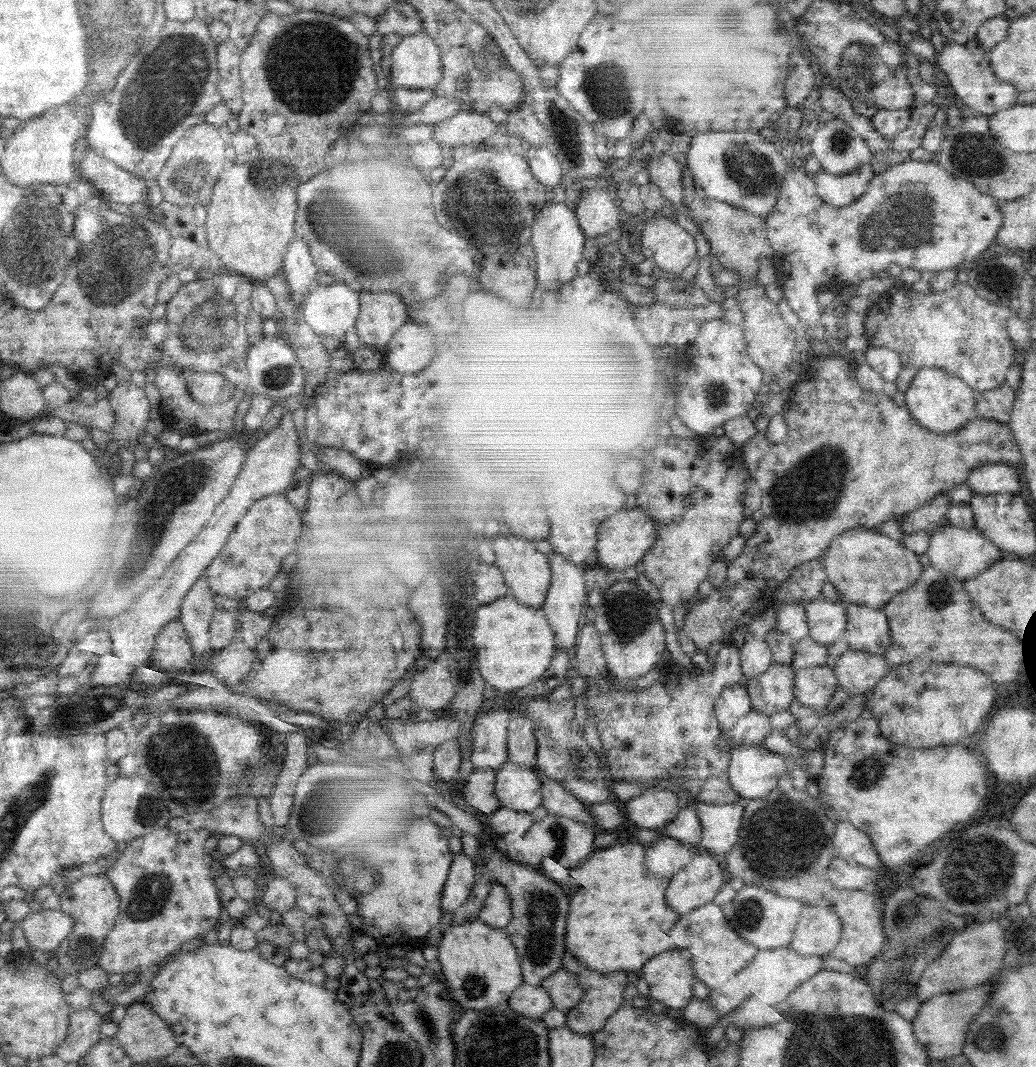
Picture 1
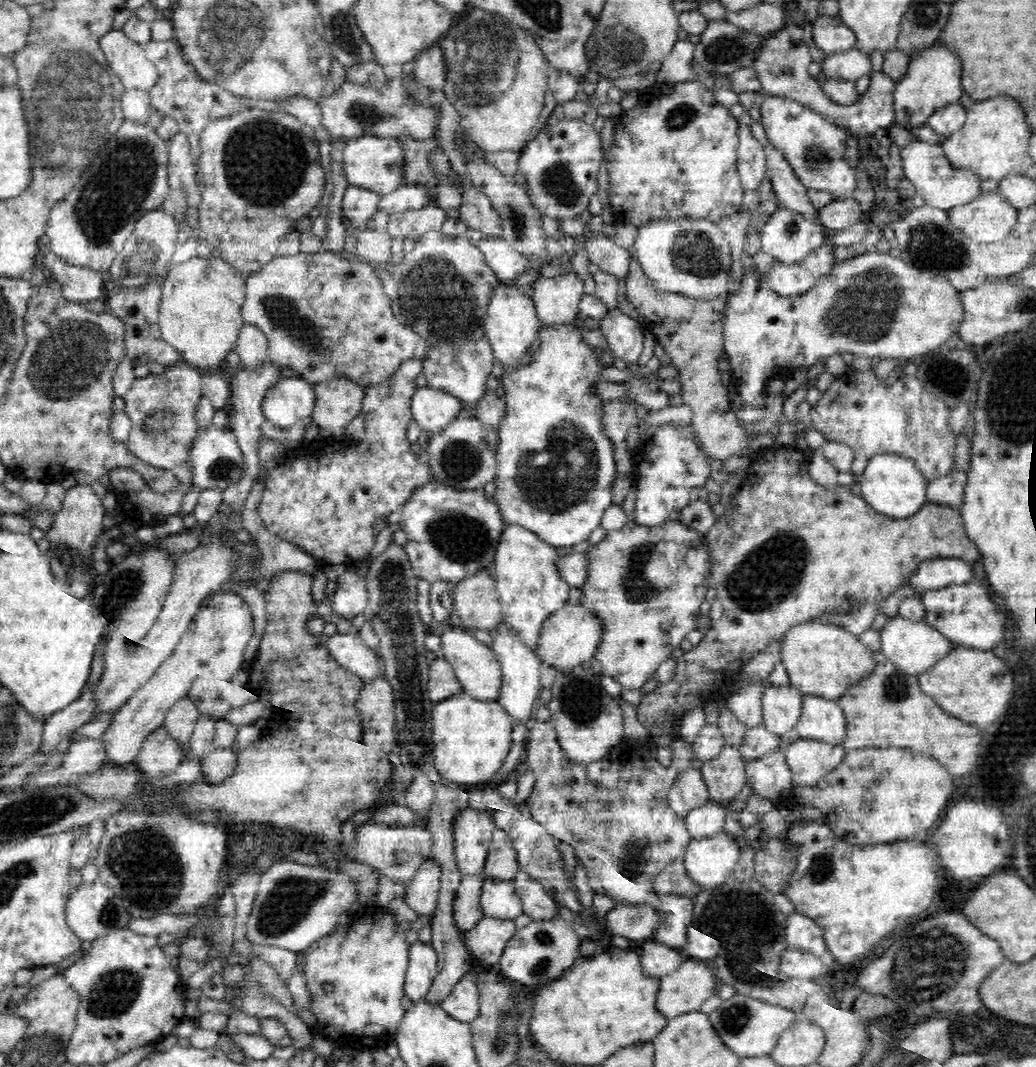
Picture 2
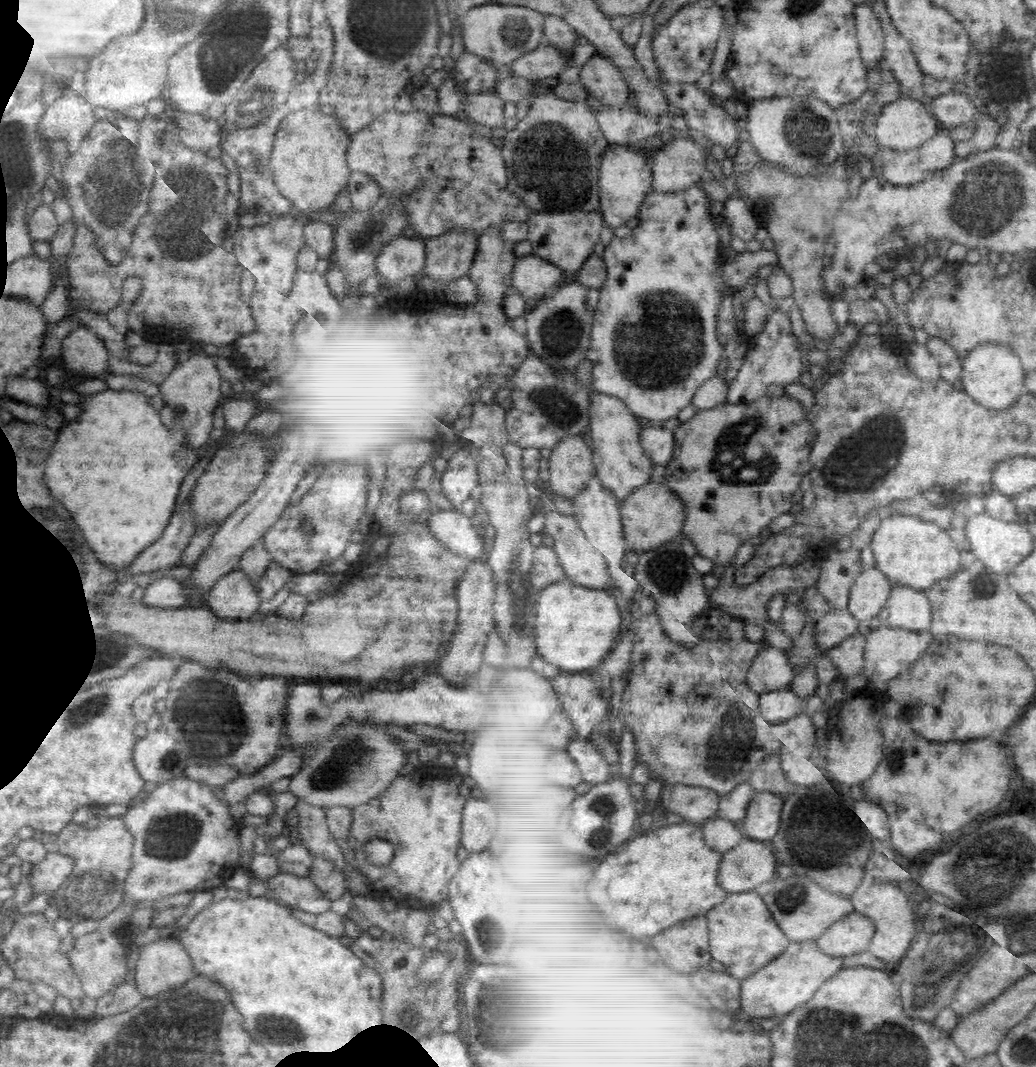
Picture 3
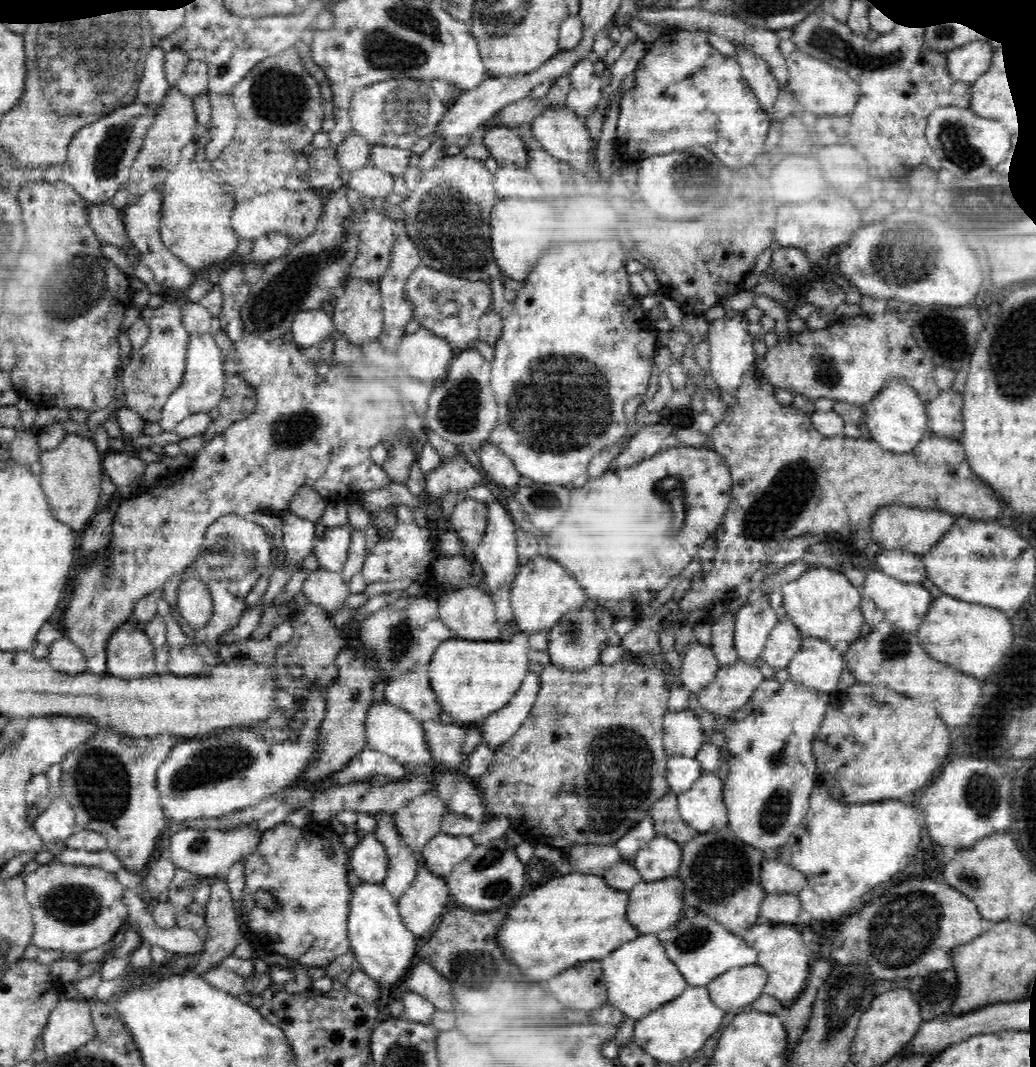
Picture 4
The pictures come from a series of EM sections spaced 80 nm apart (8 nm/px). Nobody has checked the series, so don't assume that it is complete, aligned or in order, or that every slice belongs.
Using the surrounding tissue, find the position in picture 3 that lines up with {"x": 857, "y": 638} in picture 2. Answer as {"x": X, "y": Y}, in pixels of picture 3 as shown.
{"x": 947, "y": 534}

